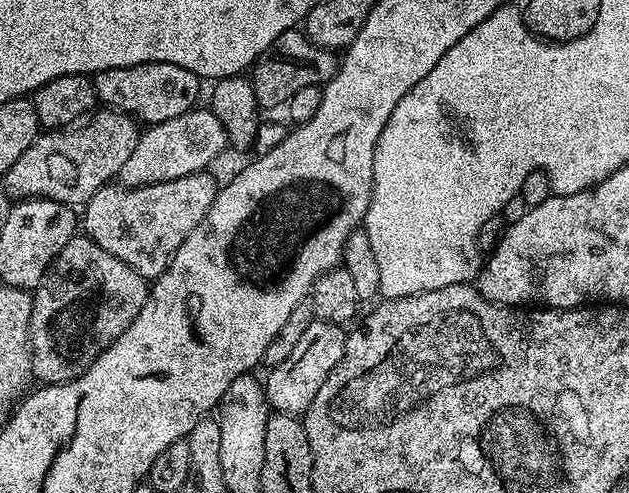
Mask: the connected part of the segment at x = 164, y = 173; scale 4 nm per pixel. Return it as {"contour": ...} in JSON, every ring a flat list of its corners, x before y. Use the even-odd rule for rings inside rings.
{"contour":[[194,108,183,112,183,116,175,116,175,120,154,122,138,133,135,152,131,152,131,157,121,169,120,185,146,186,182,178,188,174,200,174,208,171,209,165,228,146,229,133,208,108]]}

